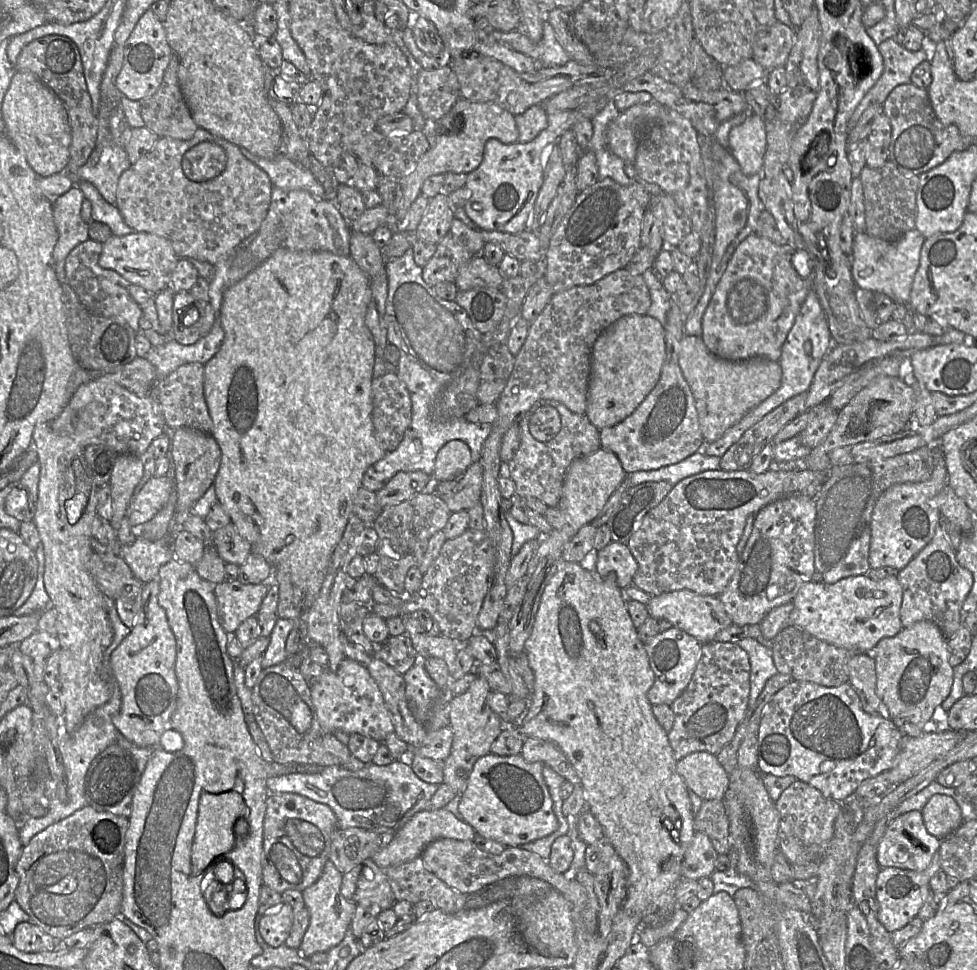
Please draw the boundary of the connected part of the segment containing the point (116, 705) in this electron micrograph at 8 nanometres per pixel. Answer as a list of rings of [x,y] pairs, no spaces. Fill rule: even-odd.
[[[115,606],[111,607],[109,610],[109,620],[113,629],[113,639],[110,645],[104,651],[100,675],[102,679],[111,686],[111,698],[105,704],[97,707],[90,714],[88,714],[81,725],[72,734],[66,733],[63,725],[61,724],[61,720],[59,719],[59,727],[57,729],[58,746],[64,765],[68,799],[67,801],[62,802],[57,798],[56,795],[49,797],[48,805],[46,808],[47,813],[45,816],[40,818],[27,818],[27,820],[20,825],[20,828],[18,829],[18,835],[23,846],[26,846],[33,838],[33,836],[35,836],[37,833],[41,832],[48,826],[64,818],[67,818],[74,812],[88,805],[84,788],[85,776],[88,768],[97,755],[99,755],[108,746],[116,743],[117,741],[118,730],[114,726],[112,718],[120,710],[121,693],[119,685],[112,673],[112,669],[110,666],[110,657],[112,652],[118,647],[121,641],[130,633],[131,628],[128,628],[126,625],[123,624],[118,616]]]

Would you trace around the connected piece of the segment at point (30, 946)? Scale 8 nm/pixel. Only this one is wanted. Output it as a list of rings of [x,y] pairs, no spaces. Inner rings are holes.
[[[31,922],[17,924],[12,935],[13,945],[25,953],[54,951],[56,940]]]

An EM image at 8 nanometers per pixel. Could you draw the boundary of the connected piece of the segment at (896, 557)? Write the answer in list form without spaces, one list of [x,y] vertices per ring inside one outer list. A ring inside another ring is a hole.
[[[941,446],[934,447],[933,471],[931,477],[924,482],[902,483],[888,488],[877,499],[871,516],[871,541],[869,549],[869,565],[872,569],[883,567],[902,570],[931,541],[935,529],[940,522],[941,514],[933,507],[931,501],[948,484],[948,473]]]

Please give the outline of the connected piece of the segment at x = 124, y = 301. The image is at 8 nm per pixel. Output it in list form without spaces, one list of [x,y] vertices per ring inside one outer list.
[[[88,239],[77,245],[66,259],[66,276],[69,284],[78,295],[81,303],[94,315],[100,317],[120,317],[135,331],[142,333],[142,308],[129,293],[130,283],[114,270],[99,265],[103,244]]]

